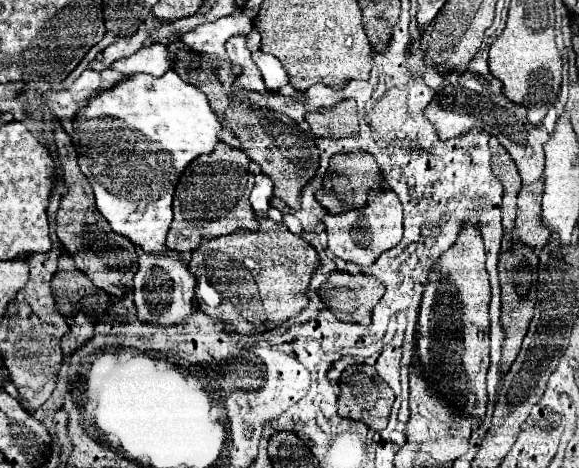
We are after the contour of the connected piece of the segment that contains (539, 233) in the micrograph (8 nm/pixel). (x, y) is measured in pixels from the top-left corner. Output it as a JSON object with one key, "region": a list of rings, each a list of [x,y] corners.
{"region":[[[532,183],[522,187],[518,193],[518,215],[516,215],[516,235],[522,243],[528,243],[536,253],[542,251],[548,243],[548,229],[540,223],[540,199],[544,183]]]}

